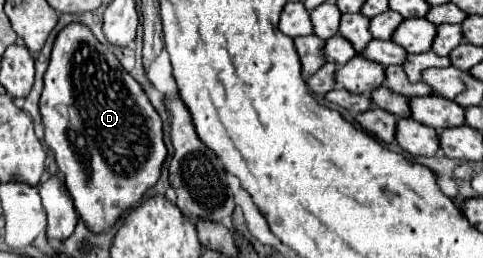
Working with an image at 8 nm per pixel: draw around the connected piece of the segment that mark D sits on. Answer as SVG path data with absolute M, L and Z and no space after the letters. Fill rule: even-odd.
M81 23L67 25L57 35L49 67L45 71L45 87L41 93L39 111L45 125L45 141L55 153L57 167L67 181L65 187L63 179L57 175L45 179L39 185L39 195L47 211L49 239L65 241L79 223L79 217L85 223L85 227L89 227L89 231L93 233L111 229L119 221L119 217L127 209L137 205L141 197L159 181L161 167L167 159L167 147L163 143L163 121L159 113L153 109L141 85L123 69L115 53L109 47L101 45L85 25Z

